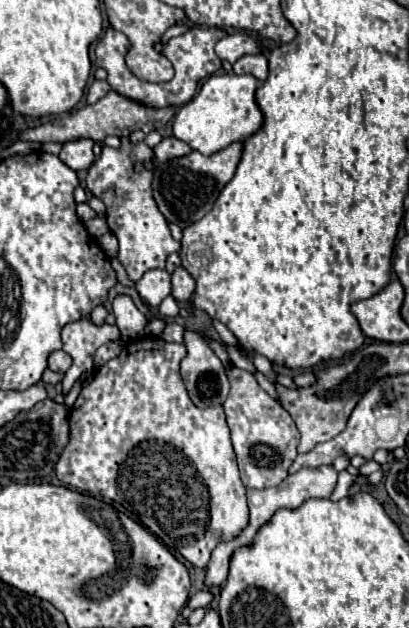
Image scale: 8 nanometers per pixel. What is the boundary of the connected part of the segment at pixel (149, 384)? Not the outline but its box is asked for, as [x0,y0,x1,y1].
[56,337,248,567]

